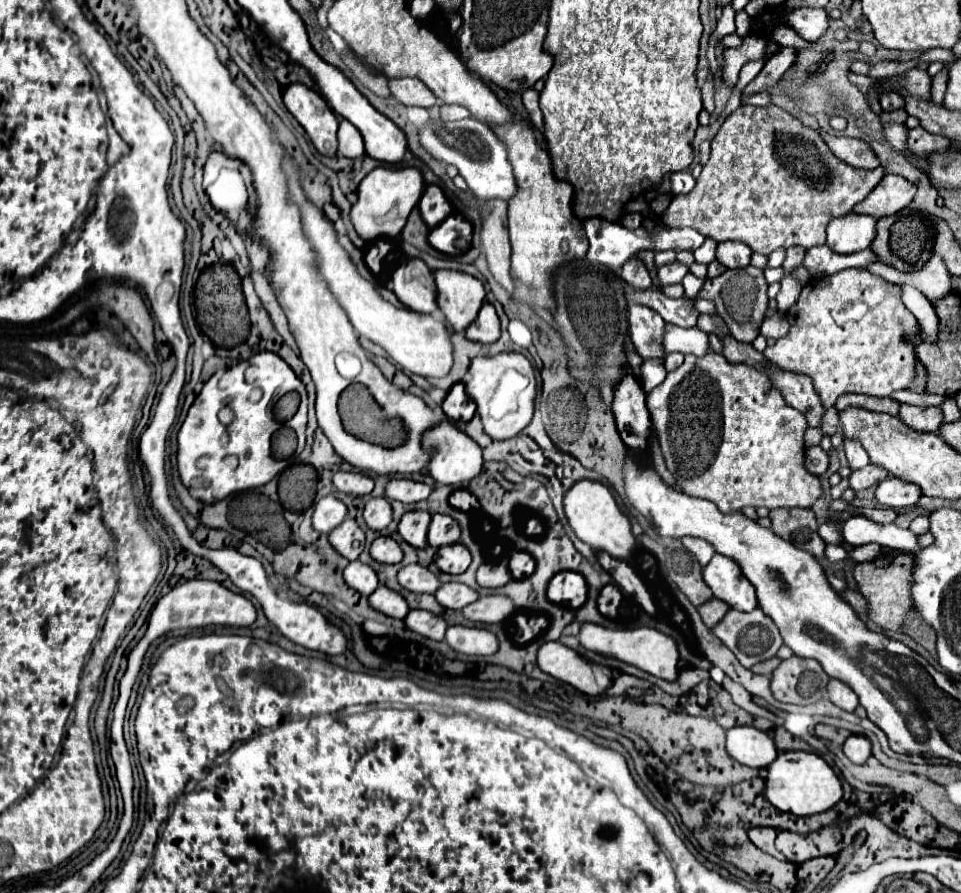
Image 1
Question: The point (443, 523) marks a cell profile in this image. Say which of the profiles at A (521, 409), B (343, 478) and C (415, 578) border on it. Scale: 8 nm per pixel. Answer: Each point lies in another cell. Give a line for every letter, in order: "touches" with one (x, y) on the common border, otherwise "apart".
A: apart
B: apart
C: apart

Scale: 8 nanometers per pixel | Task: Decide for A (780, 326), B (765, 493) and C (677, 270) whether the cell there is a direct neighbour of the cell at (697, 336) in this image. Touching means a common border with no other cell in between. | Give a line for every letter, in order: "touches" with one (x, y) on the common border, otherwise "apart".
A: apart
B: touches (696, 356)
C: apart

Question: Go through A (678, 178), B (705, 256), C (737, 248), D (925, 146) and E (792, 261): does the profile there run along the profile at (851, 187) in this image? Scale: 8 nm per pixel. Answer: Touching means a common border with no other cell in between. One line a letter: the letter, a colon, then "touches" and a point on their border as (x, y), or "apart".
A: touches (687, 192)
B: touches (712, 240)
C: touches (739, 241)
D: apart
E: touches (798, 246)

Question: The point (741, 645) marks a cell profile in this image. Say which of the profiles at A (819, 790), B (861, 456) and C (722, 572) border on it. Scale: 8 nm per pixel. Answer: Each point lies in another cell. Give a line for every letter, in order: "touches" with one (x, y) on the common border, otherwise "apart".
A: apart
B: apart
C: touches (743, 610)

